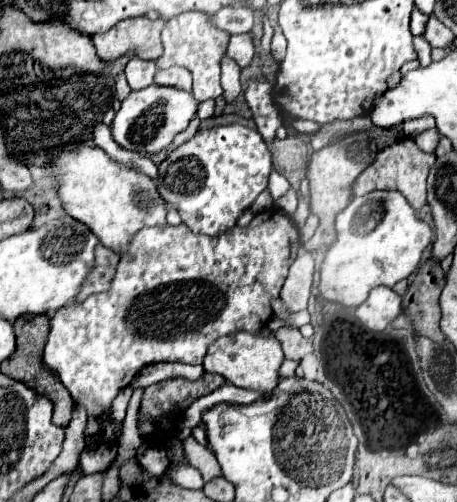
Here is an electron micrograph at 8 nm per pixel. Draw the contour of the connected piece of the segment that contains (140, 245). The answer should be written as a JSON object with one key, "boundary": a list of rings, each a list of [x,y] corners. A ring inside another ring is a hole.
{"boundary":[[[275,207],[267,209],[267,211],[261,211],[259,215],[253,217],[251,223],[257,223],[257,225],[253,225],[253,227],[237,227],[237,229],[231,229],[231,233],[223,233],[219,237],[195,235],[195,233],[191,233],[191,229],[187,229],[187,225],[179,225],[179,227],[165,225],[165,227],[147,227],[147,229],[141,229],[133,237],[133,241],[131,241],[131,253],[127,253],[127,255],[121,257],[121,261],[117,265],[117,273],[113,277],[113,283],[111,283],[109,291],[93,293],[85,301],[79,301],[79,303],[73,303],[73,305],[69,303],[69,305],[65,305],[63,309],[59,309],[51,317],[51,331],[49,331],[49,339],[47,339],[47,345],[45,345],[43,361],[45,361],[45,365],[51,371],[55,371],[59,375],[61,383],[71,393],[73,401],[77,405],[83,405],[87,409],[87,415],[99,417],[101,413],[105,413],[111,407],[113,399],[117,397],[119,389],[131,385],[131,381],[135,379],[135,375],[143,367],[153,365],[153,363],[173,363],[173,361],[189,363],[189,365],[201,365],[203,359],[205,359],[205,355],[207,355],[207,347],[211,343],[215,343],[219,337],[231,337],[231,335],[235,335],[239,331],[257,333],[257,331],[261,331],[269,323],[269,319],[273,317],[271,299],[279,297],[279,291],[281,291],[283,281],[287,277],[289,265],[295,261],[297,243],[299,243],[299,231],[297,231],[295,223],[291,221],[291,217],[287,217],[285,213],[277,211]]]}

